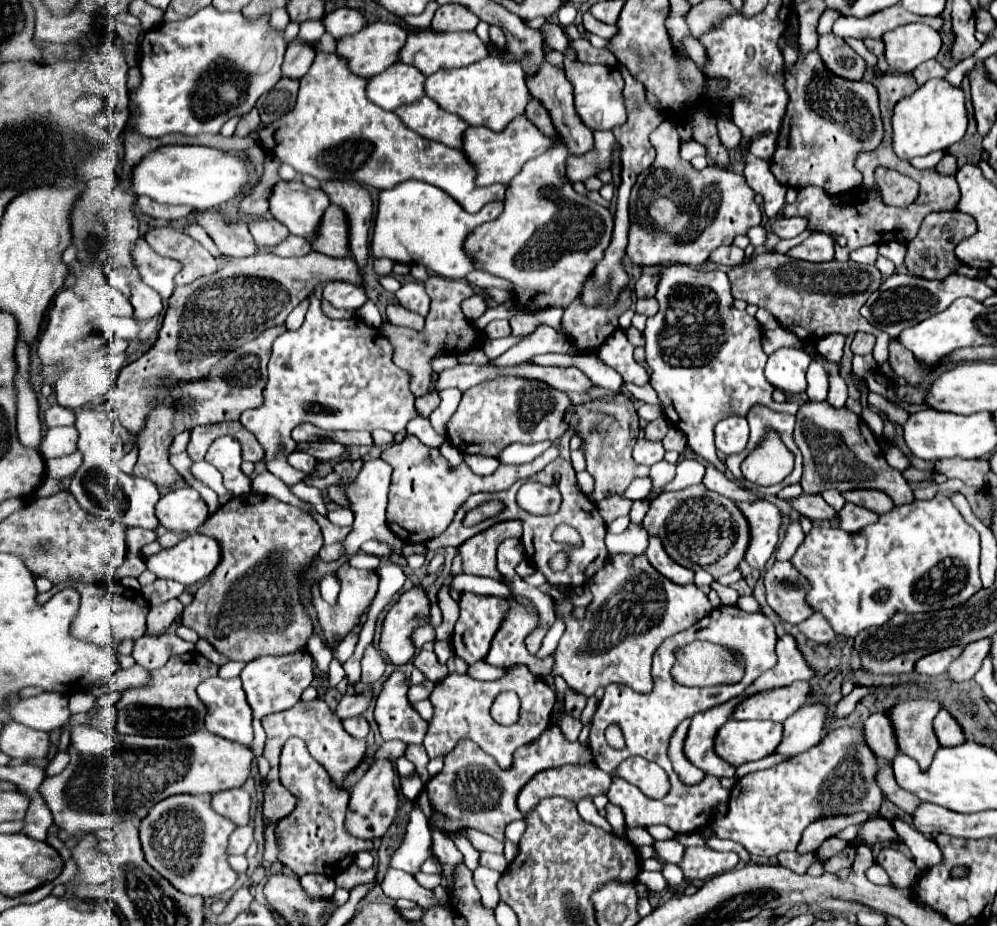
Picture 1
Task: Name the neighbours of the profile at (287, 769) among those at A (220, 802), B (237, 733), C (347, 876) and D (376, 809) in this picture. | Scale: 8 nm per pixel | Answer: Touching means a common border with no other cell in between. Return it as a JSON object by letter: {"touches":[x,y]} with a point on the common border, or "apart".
{"A":"apart","B":"apart","C":{"touches":[343,869]},"D":{"touches":[346,826]}}

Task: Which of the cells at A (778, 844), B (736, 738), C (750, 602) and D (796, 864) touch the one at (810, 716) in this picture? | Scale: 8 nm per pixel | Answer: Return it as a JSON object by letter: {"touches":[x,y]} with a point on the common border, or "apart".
{"A":{"touches":[811,748]},"B":{"touches":[782,738]},"C":"apart","D":"apart"}

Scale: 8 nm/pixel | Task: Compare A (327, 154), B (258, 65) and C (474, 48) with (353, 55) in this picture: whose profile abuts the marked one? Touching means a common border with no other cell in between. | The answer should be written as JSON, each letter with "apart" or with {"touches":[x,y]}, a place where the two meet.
{"A":{"touches":[349,66]},"B":"apart","C":{"touches":[403,47]}}

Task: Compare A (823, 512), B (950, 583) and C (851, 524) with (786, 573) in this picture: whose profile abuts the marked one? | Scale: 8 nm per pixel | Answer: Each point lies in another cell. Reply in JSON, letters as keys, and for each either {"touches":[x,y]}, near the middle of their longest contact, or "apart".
{"A":"apart","B":{"touches":[807,581]},"C":"apart"}

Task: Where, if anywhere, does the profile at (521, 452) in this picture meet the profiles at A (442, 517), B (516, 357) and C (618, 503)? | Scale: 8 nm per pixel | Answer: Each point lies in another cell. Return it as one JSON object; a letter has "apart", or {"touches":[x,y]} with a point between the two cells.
{"A":{"touches":[525,462]},"B":"apart","C":"apart"}

